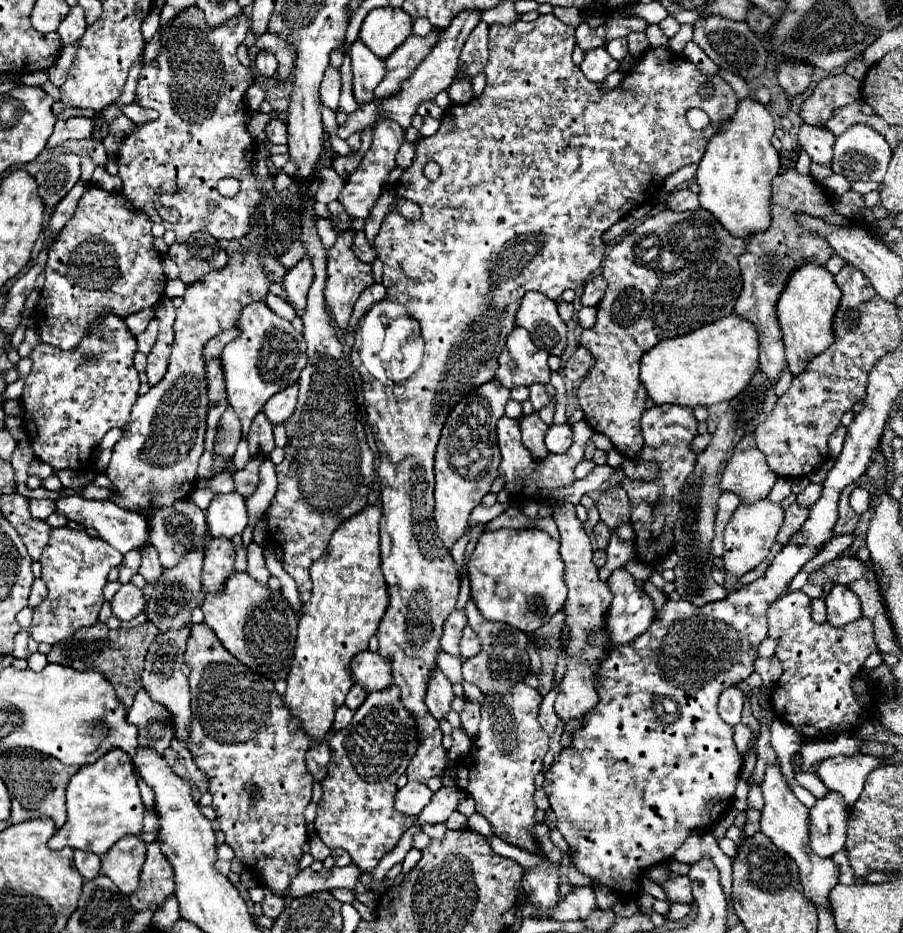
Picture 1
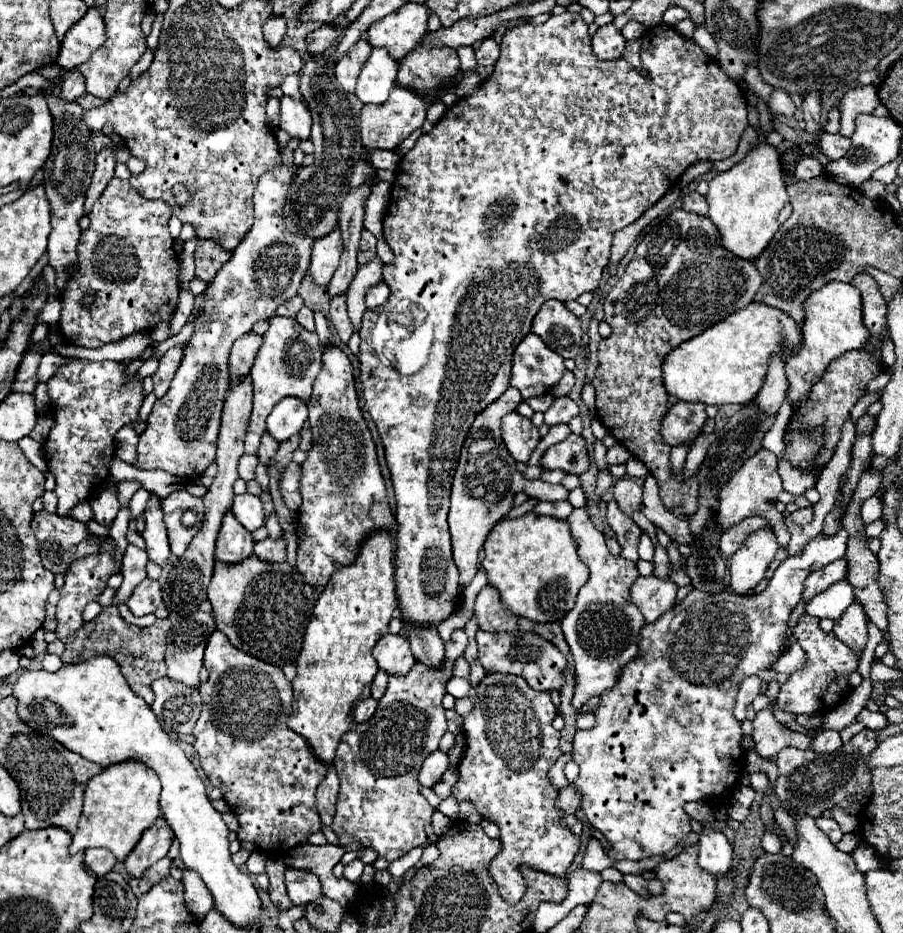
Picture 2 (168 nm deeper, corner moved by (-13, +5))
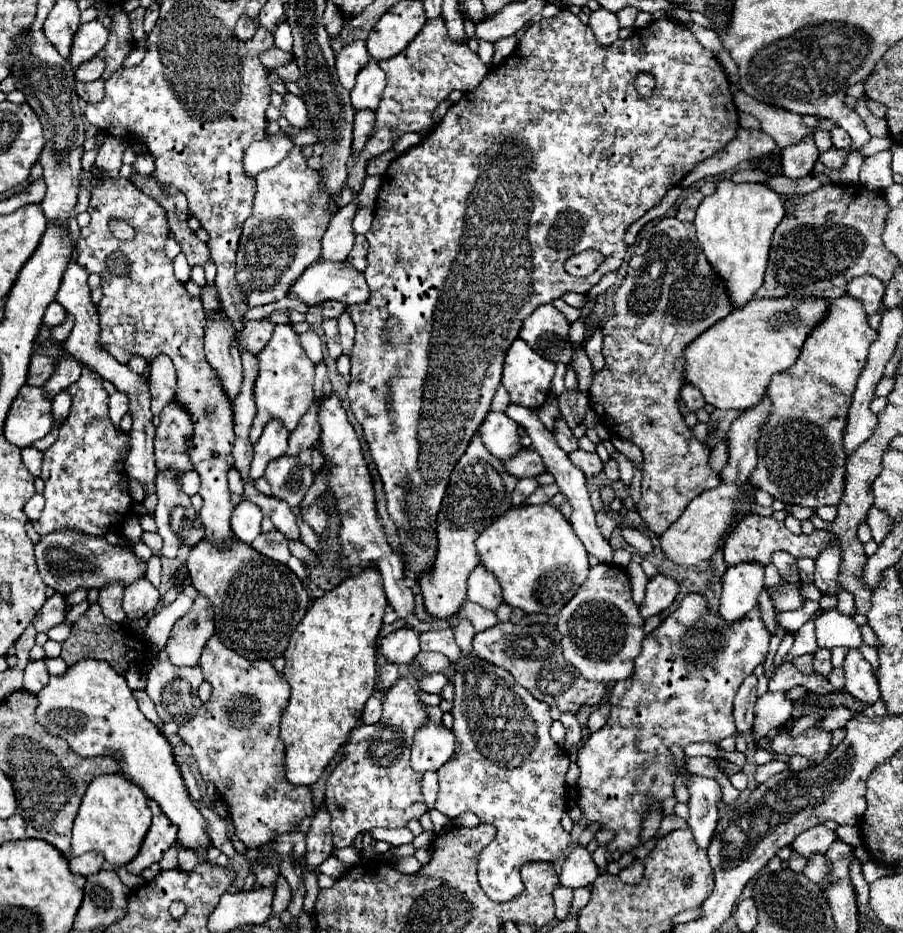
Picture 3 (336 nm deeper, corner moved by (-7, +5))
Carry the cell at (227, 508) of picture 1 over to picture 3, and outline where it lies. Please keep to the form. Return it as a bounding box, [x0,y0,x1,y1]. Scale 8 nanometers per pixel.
[232,500,262,544]

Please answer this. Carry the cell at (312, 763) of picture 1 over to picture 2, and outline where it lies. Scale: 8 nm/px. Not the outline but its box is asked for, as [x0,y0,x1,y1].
[316,762,338,826]

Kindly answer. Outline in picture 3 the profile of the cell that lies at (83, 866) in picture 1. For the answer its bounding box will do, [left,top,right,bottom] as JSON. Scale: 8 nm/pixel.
[68,852,104,876]

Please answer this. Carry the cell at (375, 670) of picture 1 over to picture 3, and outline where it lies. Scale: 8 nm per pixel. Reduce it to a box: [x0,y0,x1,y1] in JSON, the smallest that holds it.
[380,628,420,666]

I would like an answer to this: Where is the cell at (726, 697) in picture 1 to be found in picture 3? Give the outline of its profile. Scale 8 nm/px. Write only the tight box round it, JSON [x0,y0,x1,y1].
[734,674,758,732]

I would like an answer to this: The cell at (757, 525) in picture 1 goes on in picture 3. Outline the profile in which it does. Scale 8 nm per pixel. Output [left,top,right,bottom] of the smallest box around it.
[720,562,764,624]

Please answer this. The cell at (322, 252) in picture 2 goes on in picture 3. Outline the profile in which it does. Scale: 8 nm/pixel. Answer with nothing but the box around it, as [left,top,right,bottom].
[322,200,358,262]

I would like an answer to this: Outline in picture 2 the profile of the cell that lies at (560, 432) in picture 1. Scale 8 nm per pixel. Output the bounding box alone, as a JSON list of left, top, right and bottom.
[540,434,588,474]

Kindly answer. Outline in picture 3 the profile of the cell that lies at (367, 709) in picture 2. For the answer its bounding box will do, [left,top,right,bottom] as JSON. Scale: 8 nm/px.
[362,698,382,724]

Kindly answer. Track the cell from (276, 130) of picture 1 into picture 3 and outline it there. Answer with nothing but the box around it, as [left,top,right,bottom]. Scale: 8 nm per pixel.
[282,94,308,128]

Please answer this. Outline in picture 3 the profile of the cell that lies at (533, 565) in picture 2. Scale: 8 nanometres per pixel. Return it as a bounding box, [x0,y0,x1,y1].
[476,504,590,614]

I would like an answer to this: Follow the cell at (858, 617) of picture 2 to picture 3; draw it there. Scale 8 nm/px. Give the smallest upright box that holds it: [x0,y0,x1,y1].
[844,648,880,706]

